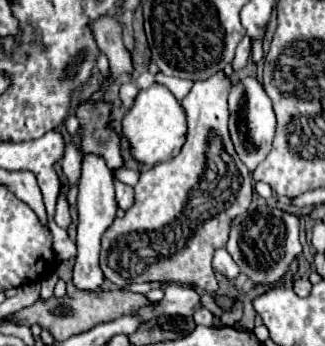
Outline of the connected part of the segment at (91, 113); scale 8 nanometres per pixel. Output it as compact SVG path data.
M91 97L75 107L75 117L79 119L79 129L75 135L81 137L79 151L85 155L99 155L105 159L111 175L125 165L121 153L121 137L111 129L111 109L113 105L105 99L93 101Z

